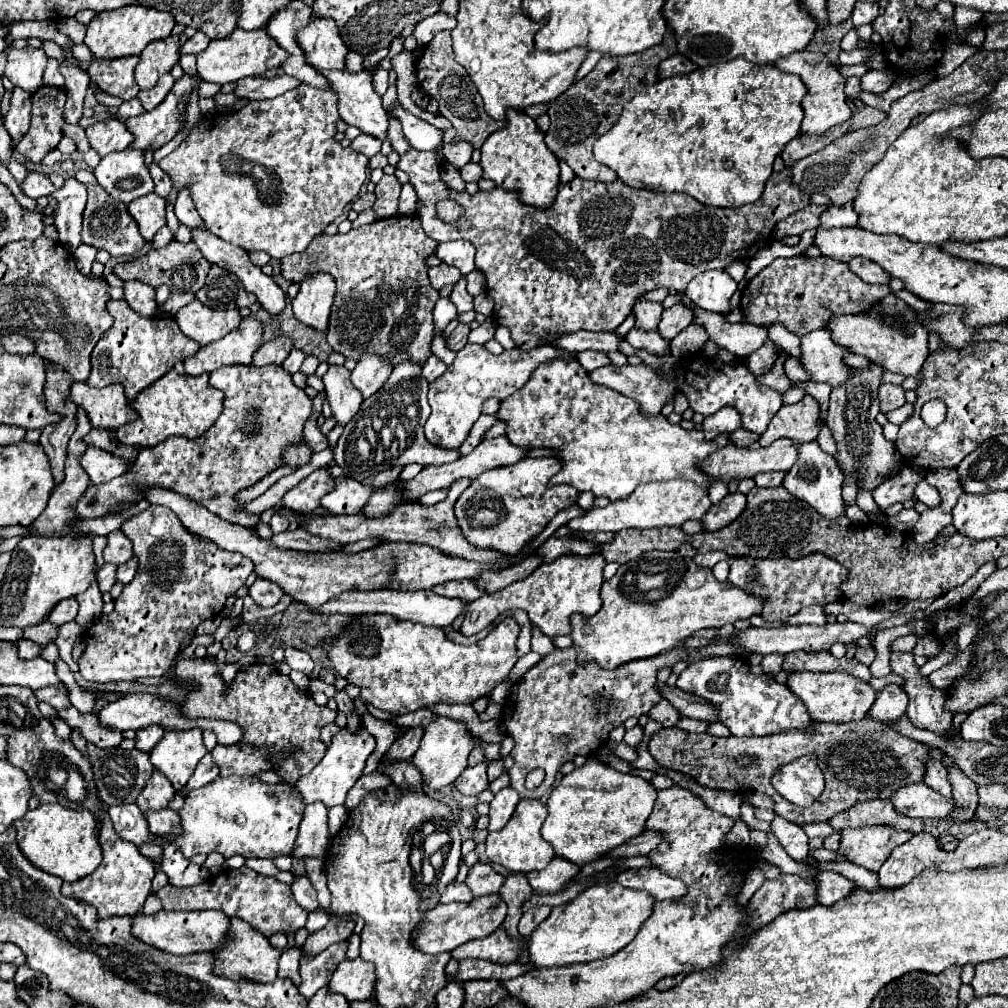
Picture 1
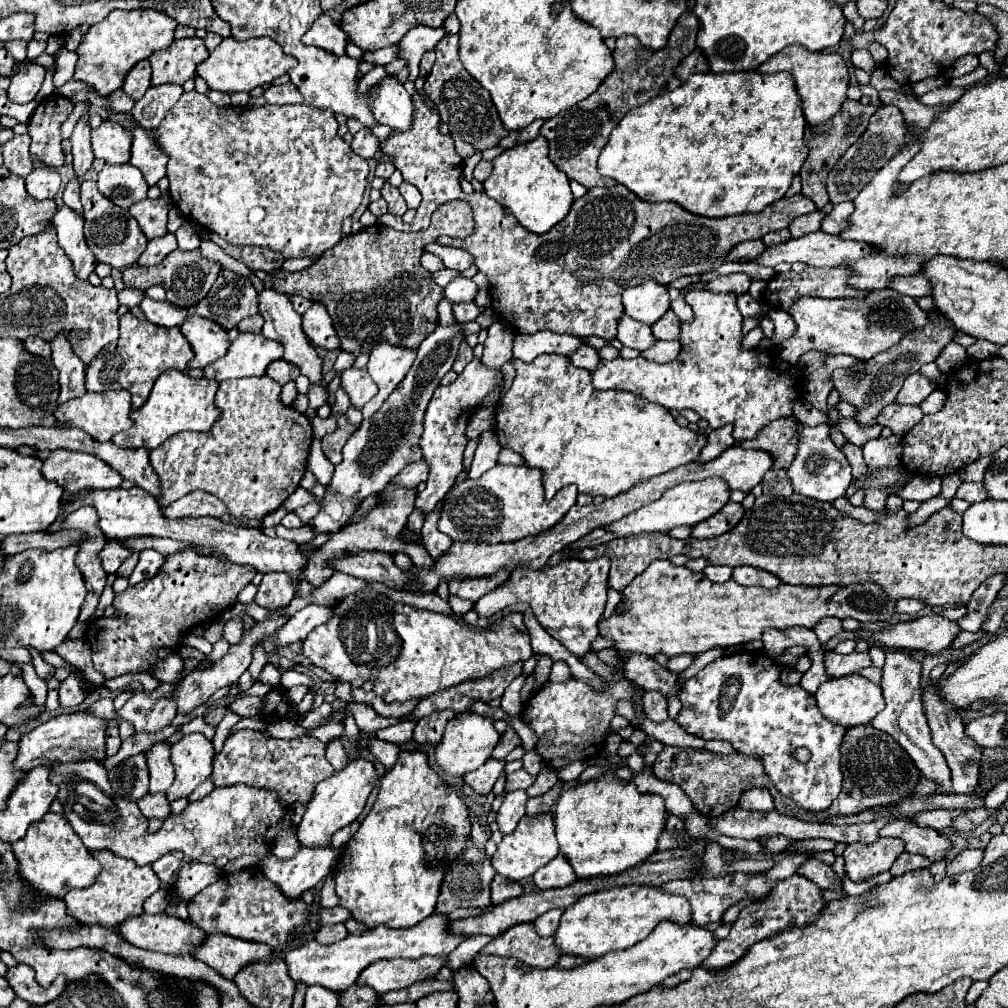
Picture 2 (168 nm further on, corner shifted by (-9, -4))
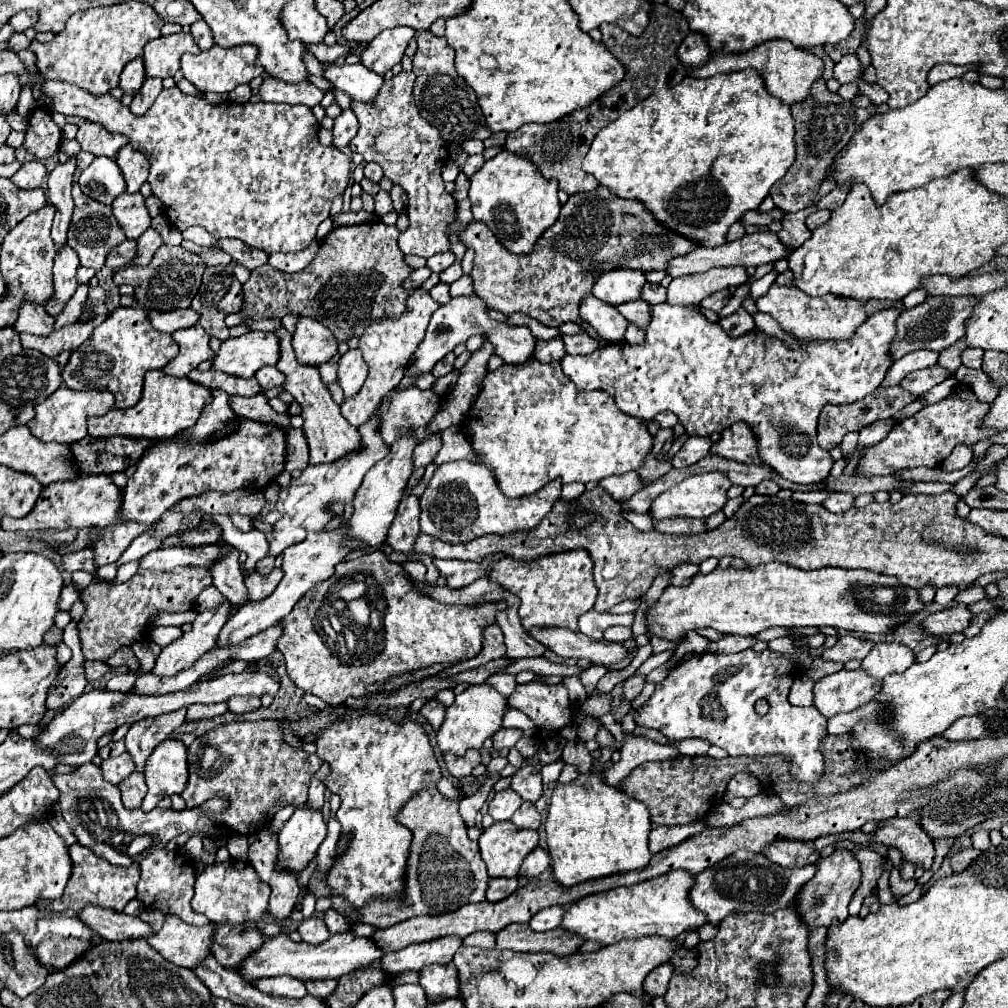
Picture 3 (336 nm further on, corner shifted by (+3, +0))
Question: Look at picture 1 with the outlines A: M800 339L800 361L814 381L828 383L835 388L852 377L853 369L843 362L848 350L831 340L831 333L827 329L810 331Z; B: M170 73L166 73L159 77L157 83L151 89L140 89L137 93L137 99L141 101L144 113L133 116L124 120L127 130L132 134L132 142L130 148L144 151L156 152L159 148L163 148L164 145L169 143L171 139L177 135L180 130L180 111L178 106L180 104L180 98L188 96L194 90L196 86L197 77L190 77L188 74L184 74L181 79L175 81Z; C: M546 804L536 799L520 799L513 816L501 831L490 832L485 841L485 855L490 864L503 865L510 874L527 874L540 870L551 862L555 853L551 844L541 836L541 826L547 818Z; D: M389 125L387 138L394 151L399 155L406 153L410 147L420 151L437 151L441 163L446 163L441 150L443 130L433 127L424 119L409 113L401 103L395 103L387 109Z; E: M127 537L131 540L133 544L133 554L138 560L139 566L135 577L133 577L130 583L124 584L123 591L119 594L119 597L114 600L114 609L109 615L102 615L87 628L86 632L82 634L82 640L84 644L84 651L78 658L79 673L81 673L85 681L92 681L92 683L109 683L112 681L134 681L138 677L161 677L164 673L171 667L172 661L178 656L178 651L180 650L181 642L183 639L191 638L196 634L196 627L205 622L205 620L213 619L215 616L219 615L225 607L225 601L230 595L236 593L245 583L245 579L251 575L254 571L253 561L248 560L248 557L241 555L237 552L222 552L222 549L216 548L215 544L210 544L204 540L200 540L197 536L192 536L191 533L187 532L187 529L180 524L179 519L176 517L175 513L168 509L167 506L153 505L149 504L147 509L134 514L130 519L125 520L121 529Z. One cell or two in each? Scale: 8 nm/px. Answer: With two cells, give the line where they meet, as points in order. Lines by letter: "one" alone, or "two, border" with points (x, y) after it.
A: one
B: two, border (176, 81), (156, 107), (145, 111)
C: one
D: two, border (390, 118), (394, 117), (399, 122), (404, 138), (410, 146)
E: one

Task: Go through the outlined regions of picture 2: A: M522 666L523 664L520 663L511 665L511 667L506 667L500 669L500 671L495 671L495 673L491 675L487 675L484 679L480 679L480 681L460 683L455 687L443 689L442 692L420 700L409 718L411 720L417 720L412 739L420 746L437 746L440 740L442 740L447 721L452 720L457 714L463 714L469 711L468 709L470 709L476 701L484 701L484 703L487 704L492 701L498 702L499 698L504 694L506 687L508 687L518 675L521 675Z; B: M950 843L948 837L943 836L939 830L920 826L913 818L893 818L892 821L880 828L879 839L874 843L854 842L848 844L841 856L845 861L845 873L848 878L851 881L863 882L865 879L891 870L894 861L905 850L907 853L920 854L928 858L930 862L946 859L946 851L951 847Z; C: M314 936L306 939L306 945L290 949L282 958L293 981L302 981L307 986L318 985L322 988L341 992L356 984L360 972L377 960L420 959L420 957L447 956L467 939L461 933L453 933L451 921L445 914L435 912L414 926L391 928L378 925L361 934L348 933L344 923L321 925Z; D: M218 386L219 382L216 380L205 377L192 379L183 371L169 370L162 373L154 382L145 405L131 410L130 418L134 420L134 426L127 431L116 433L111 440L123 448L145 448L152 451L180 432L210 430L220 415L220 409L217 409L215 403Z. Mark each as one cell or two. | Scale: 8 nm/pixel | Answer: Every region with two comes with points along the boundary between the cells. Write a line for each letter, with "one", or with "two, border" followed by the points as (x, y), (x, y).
A: two, border (455, 714), (450, 709), (442, 709), (429, 713), (417, 720)
B: two, border (879, 838), (887, 836), (896, 837), (904, 844), (905, 849)
C: two, border (349, 934), (331, 944), (320, 944), (315, 939), (315, 936)
D: one

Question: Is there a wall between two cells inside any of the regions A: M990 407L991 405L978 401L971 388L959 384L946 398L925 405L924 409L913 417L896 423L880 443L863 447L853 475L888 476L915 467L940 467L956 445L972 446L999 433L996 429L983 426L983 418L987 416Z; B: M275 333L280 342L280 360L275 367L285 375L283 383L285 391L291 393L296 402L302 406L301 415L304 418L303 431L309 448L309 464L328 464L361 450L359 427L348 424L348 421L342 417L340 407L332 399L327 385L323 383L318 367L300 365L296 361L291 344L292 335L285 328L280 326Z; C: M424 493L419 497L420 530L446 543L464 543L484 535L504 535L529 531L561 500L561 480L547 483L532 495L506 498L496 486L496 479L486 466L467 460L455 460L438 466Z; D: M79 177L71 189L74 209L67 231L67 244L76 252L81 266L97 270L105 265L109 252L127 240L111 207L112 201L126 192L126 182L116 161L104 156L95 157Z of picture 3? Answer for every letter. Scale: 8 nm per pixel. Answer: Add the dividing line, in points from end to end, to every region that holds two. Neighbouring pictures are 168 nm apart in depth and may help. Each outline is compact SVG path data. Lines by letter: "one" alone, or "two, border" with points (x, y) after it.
A: one
B: one
C: one
D: two, border (77, 181), (79, 188), (86, 195), (110, 205)

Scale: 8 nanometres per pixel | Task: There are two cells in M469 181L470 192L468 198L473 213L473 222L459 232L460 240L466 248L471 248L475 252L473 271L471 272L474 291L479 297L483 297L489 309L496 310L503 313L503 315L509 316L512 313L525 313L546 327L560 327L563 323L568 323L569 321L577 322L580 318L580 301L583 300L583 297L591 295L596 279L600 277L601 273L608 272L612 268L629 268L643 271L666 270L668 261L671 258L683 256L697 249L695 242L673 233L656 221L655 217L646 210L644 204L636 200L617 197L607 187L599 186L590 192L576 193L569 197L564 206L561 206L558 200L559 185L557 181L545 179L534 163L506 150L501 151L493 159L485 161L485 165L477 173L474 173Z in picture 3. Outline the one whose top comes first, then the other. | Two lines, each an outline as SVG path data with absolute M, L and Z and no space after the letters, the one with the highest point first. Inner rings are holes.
M506 150L496 157L485 161L485 165L470 178L470 192L468 195L473 220L480 221L490 228L495 239L515 255L527 256L533 251L538 239L546 229L558 220L561 203L558 200L559 185L556 180L545 179L534 163Z
M599 186L590 192L576 193L569 197L553 225L544 231L533 251L527 256L515 255L495 239L487 225L473 220L459 232L460 240L466 248L475 252L471 277L474 291L483 297L488 308L503 315L525 313L546 327L560 327L569 321L577 322L580 318L579 304L583 297L591 295L596 279L601 273L612 268L629 268L651 271L666 270L668 261L673 257L683 256L697 249L697 244L681 235L666 229L656 221L644 204L636 200L617 197L607 187Z

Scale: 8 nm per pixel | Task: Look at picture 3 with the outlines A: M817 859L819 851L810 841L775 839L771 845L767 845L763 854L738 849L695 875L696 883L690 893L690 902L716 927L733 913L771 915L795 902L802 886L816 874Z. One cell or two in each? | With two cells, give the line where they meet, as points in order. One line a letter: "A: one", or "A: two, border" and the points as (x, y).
A: two, border (763, 853), (769, 859), (788, 868), (796, 868), (808, 863), (814, 864)

